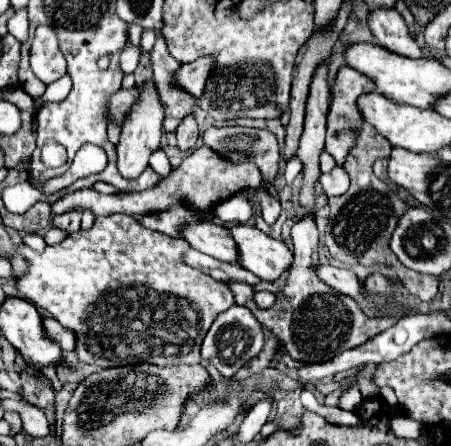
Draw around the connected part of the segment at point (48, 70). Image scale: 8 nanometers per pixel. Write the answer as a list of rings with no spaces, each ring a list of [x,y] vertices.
[[[40,25],[36,29],[30,51],[30,65],[36,77],[42,79],[46,85],[66,75],[66,59],[58,49],[56,33],[46,25]]]

